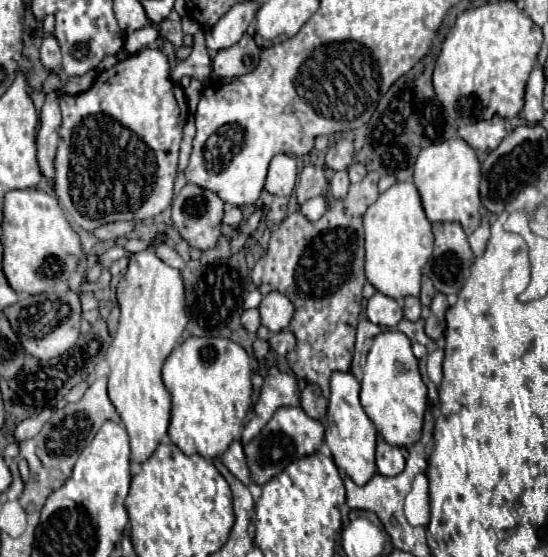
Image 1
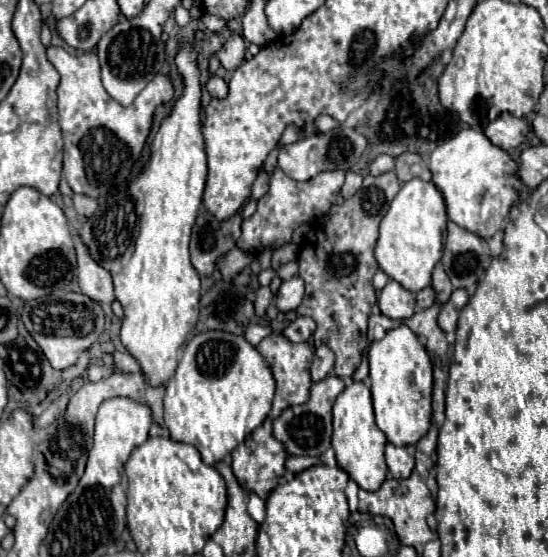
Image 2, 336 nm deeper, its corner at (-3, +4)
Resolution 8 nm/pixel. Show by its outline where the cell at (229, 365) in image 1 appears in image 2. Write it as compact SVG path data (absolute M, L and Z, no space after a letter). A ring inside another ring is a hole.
M205 331L187 343L179 367L165 387L165 427L173 441L197 447L203 463L213 465L263 423L273 395L271 369L245 337Z

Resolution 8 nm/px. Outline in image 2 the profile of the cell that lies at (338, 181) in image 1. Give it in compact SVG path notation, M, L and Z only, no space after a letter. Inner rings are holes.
M347 171L345 183L343 183L343 187L341 187L341 195L343 195L345 199L351 197L351 195L355 195L355 191L359 191L359 187L361 187L361 181L363 181L363 177L361 177L359 173Z

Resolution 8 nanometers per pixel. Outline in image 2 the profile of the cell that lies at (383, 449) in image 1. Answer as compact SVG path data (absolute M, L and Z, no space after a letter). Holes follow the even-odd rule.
M387 443L385 459L387 459L387 467L395 479L405 479L413 471L413 465L415 465L415 459L407 453L405 447L395 447L391 443Z

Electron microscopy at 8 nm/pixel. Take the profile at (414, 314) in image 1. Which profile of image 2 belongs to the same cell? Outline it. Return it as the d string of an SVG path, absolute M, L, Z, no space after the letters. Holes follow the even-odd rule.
M425 287L425 289L421 289L421 291L415 295L415 299L417 299L417 307L419 307L419 309L427 309L427 307L431 307L433 301L435 301L435 291L433 291L431 287Z

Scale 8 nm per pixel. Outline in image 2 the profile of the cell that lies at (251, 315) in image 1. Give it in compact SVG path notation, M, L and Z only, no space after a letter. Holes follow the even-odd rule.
M259 287L257 295L255 295L255 315L263 317L265 311L267 311L267 307L271 305L271 301L273 301L271 289L269 287Z

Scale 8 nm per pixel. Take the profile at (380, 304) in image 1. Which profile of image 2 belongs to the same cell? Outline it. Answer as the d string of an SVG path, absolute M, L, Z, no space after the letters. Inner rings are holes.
M389 281L379 293L379 309L391 319L409 319L415 313L415 295L399 283Z

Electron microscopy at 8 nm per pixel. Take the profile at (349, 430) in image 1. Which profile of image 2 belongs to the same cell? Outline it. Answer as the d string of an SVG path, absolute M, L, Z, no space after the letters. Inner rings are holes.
M351 383L345 391L337 397L333 405L333 437L331 447L335 449L337 463L347 475L365 491L377 491L387 475L385 465L385 433L375 425L375 415L371 407L371 391L365 383Z

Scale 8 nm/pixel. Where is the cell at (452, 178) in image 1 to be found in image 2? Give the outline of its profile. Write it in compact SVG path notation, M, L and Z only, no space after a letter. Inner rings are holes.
M473 129L459 131L453 139L439 145L431 153L431 159L429 159L429 169L433 173L431 181L443 193L445 207L447 207L447 217L453 223L457 223L459 227L463 227L463 229L467 229L467 231L471 231L471 233L475 233L483 239L493 237L501 229L503 219L509 215L509 209L517 199L521 183L519 183L519 179L515 179L515 167L517 167L517 163L503 149L495 147L483 133L473 131Z

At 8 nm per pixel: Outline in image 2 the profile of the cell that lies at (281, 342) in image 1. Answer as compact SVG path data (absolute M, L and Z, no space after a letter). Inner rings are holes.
M297 317L293 323L289 323L283 331L283 335L291 341L291 343L305 343L311 339L315 331L315 321L307 319L307 317Z

